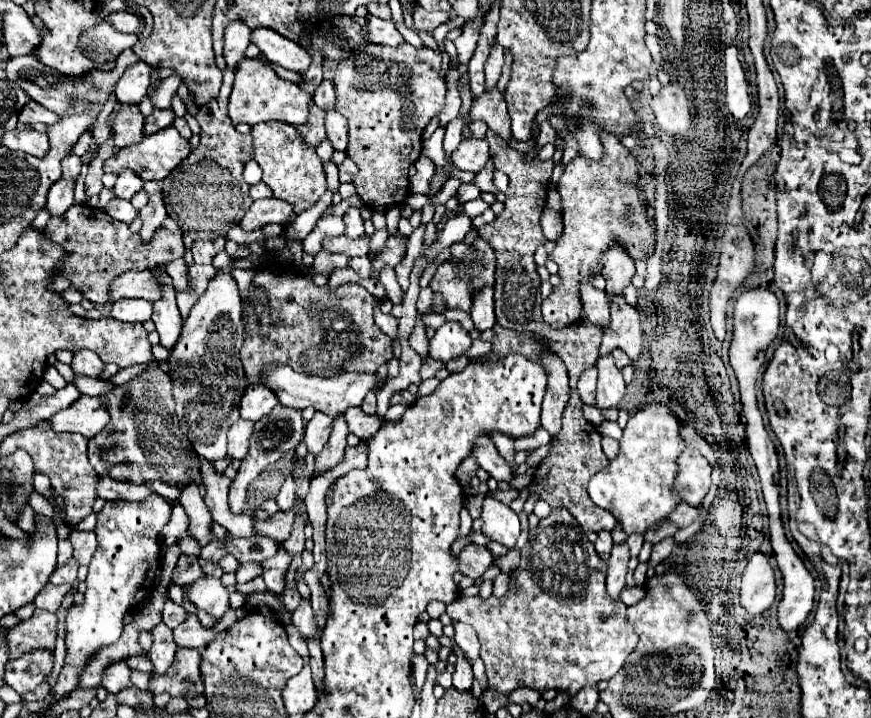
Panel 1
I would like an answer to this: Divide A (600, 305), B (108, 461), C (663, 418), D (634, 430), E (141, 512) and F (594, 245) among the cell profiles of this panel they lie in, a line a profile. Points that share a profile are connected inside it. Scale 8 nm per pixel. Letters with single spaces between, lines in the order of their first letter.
A
B
C D
E
F

